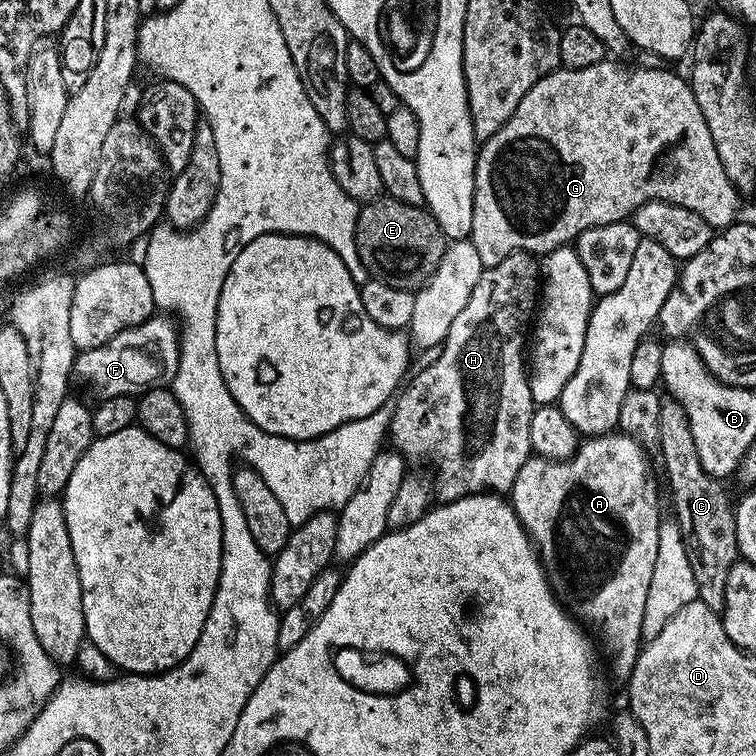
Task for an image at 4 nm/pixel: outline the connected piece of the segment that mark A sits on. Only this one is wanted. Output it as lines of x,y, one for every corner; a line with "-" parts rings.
613,430
604,436
585,439
569,460
548,460
544,456
535,454
529,456
526,466
518,470
518,478
514,478
514,486
510,493
511,506
516,511
516,516
522,522
522,526
527,530
528,537
532,539
532,546
536,549
540,563
544,565
548,582
552,585
556,599
566,605
577,621
583,622
591,629
599,643
600,640
604,643
605,650
612,655
612,672
620,679
620,682
627,681
629,674
634,670
634,662
642,647
642,618
645,617
646,594
649,593
654,562
657,561
659,526
662,521
660,492
656,489
656,476
652,473
652,464
648,461
648,456
649,453
633,436
626,436
619,430

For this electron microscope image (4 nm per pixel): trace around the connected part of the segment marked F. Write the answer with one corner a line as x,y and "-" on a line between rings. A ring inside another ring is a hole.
154,314
137,328
127,328
114,334
114,338
102,346
77,351
74,376
77,381
80,379
82,383
89,384
97,392
97,397
135,397
150,388
171,385
178,370
179,353
177,321
164,314

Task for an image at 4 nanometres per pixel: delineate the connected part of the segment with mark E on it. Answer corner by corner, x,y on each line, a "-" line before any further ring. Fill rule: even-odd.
381,198
367,201
357,211
356,245
358,258
362,258
369,277
390,286
415,290
428,281
438,262
442,262
446,237
427,208

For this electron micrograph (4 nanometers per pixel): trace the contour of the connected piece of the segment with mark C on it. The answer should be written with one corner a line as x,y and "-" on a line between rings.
671,398
661,399
660,406
662,410
658,414
658,438
660,439
658,455
664,459
664,472
668,475
668,488
672,491
673,502
676,503
674,519
679,524
681,534
684,536
686,554
689,555
690,567
697,583
698,599
720,614
724,611
726,578
738,562
740,550
736,537
734,500
728,497
728,492
724,489
725,485
722,481
706,474
706,470
702,470
702,458
698,458
698,446
694,446
694,434
690,434
690,418
686,418
686,410
682,410
680,403

